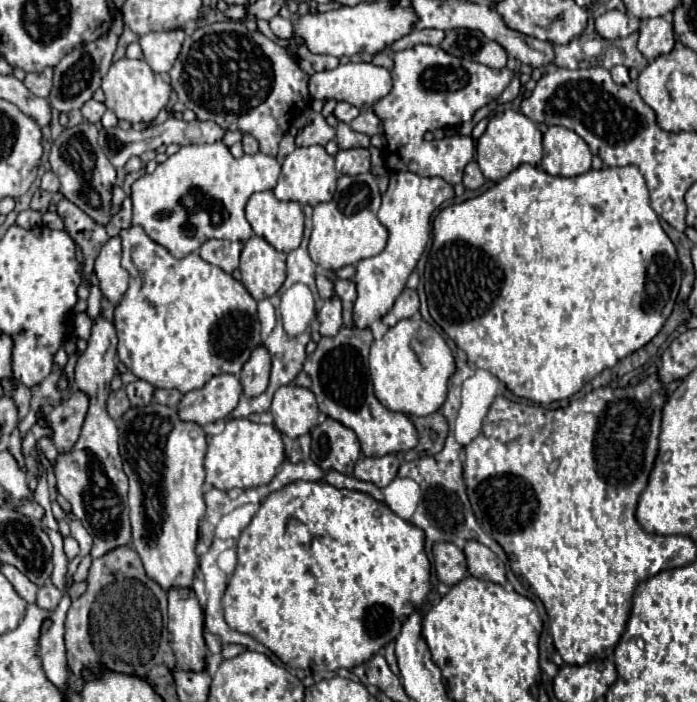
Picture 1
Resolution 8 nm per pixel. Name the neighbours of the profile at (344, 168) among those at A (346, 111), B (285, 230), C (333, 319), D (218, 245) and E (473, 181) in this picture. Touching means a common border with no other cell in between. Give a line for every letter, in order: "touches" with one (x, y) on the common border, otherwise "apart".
A: apart
B: apart
C: apart
D: apart
E: apart

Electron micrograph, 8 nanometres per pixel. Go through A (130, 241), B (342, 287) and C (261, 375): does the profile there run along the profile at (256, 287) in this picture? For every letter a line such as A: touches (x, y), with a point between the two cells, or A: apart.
A: touches (248, 291)
B: apart
C: apart

